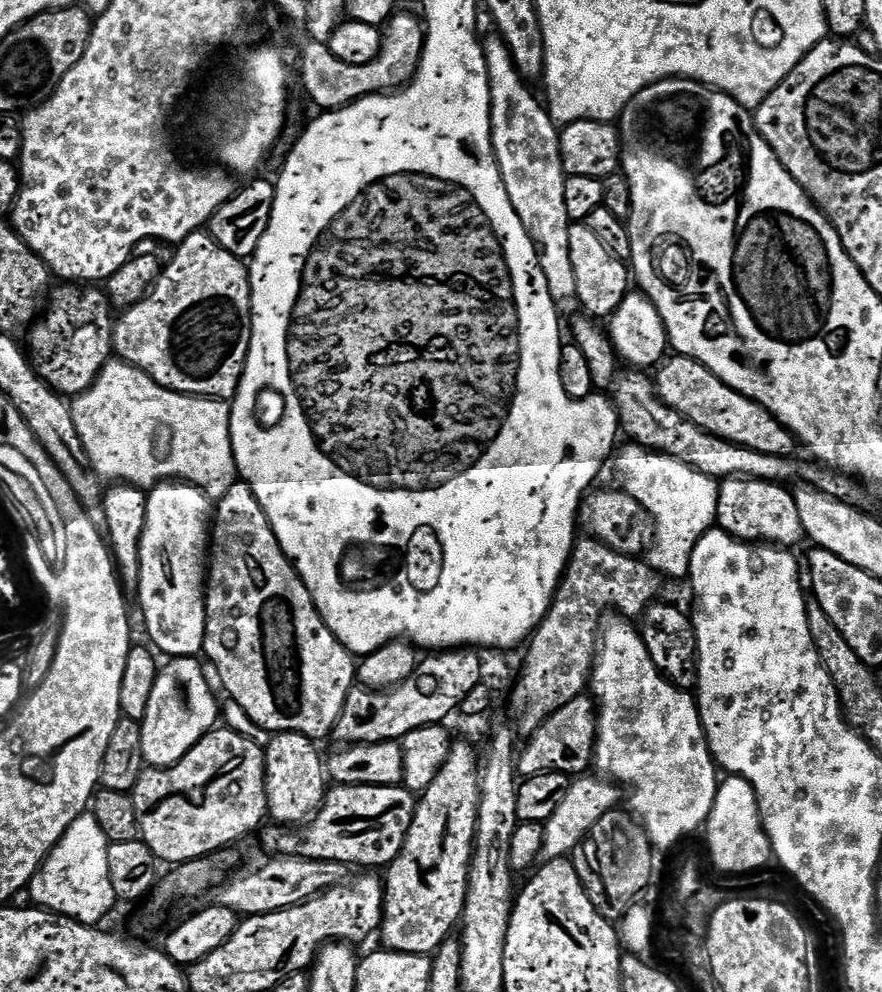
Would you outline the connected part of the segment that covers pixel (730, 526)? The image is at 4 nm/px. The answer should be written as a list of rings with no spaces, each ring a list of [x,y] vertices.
[[[733,478],[720,484],[720,497],[716,511],[716,524],[729,532],[734,540],[747,540],[749,544],[765,543],[789,550],[805,539],[798,502],[784,484],[771,484],[768,480]]]

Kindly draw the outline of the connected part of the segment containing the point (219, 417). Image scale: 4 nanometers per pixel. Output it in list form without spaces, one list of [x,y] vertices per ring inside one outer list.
[[[125,360],[108,361],[92,387],[75,397],[70,404],[74,427],[82,440],[90,466],[101,481],[132,484],[151,490],[165,482],[183,482],[201,488],[208,499],[218,502],[238,482],[236,459],[232,449],[230,418],[232,406],[226,400],[209,400],[207,396],[188,396],[175,392],[150,378]]]

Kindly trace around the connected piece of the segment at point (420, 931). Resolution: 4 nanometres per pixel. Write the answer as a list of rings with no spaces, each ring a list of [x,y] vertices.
[[[453,743],[450,754],[446,760],[446,766],[438,772],[438,778],[430,782],[430,786],[419,797],[414,822],[404,839],[402,850],[398,858],[394,858],[391,864],[387,865],[386,879],[384,880],[384,923],[380,925],[379,939],[384,939],[383,947],[389,952],[401,952],[402,954],[422,954],[423,956],[435,953],[436,949],[453,935],[452,927],[461,923],[464,915],[464,903],[468,893],[468,870],[472,862],[472,850],[476,846],[476,827],[478,826],[478,806],[480,805],[480,777],[481,769],[476,768],[476,752],[468,744]]]

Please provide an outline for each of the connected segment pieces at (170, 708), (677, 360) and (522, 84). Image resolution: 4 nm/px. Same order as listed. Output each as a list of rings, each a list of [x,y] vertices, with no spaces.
[[[178,656],[167,661],[168,665],[161,667],[159,671],[156,673],[156,681],[154,682],[154,691],[150,693],[150,703],[146,705],[146,714],[144,715],[144,719],[140,721],[140,729],[142,730],[142,754],[144,755],[144,763],[149,768],[169,768],[170,766],[174,766],[177,762],[185,756],[185,754],[190,751],[194,745],[196,745],[201,738],[211,732],[213,728],[217,727],[218,721],[216,720],[220,716],[220,704],[216,701],[216,692],[217,689],[214,687],[212,689],[212,684],[208,681],[208,676],[204,673],[205,665],[201,663],[201,661],[194,656]]]
[[[673,355],[659,365],[656,374],[654,383],[662,403],[702,430],[750,450],[758,450],[767,456],[786,456],[793,451],[792,433],[787,432],[761,404],[722,383],[705,364],[685,356]]]
[[[499,35],[483,41],[486,70],[490,78],[490,102],[492,103],[492,145],[496,161],[502,174],[502,182],[506,186],[506,194],[510,194],[510,202],[522,218],[522,226],[536,243],[540,254],[542,274],[546,274],[546,282],[550,286],[550,294],[557,302],[570,302],[576,300],[576,287],[574,286],[574,265],[570,262],[570,221],[566,214],[566,179],[562,158],[560,157],[560,133],[558,125],[552,119],[547,107],[536,101],[536,96],[531,92],[529,85],[514,66],[514,58],[505,46]]]

